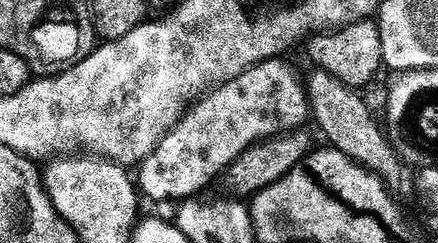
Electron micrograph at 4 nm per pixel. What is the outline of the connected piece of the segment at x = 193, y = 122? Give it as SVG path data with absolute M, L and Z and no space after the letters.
M284 58L263 61L246 70L244 74L239 74L232 82L226 82L225 85L212 89L203 98L196 100L176 127L163 137L157 148L139 165L139 191L152 200L184 202L189 198L196 198L203 188L210 187L212 183L215 185L248 148L303 129L310 120L308 89L305 81L300 81L299 74L286 61Z

